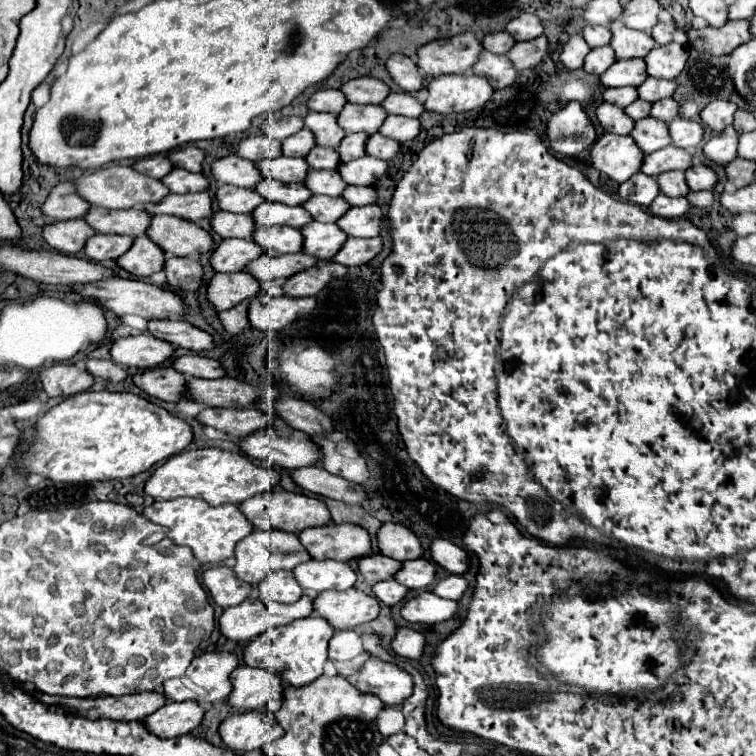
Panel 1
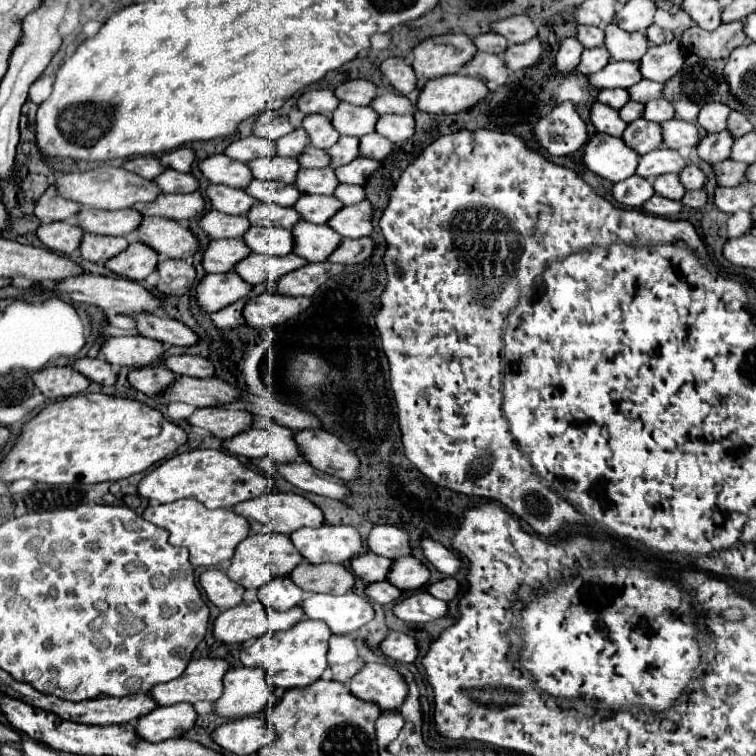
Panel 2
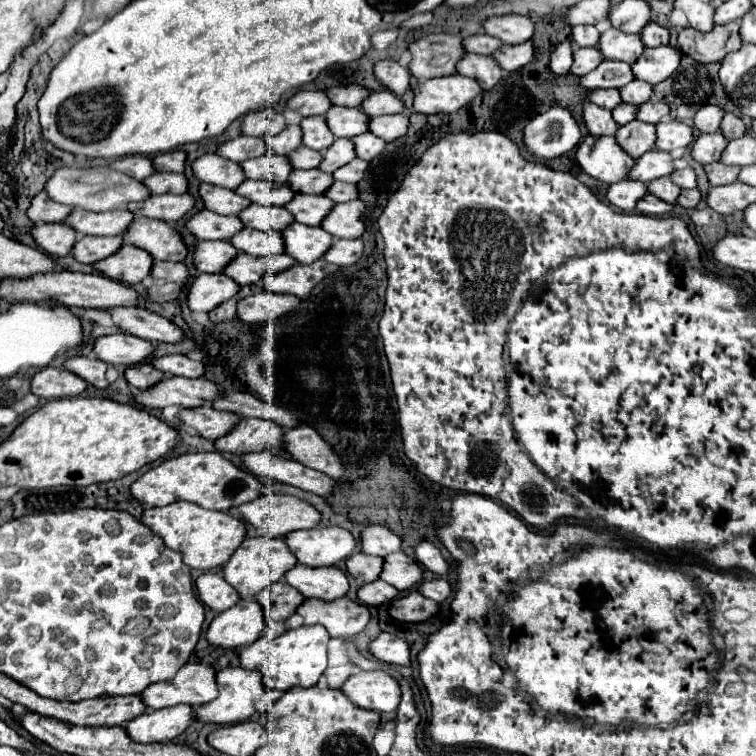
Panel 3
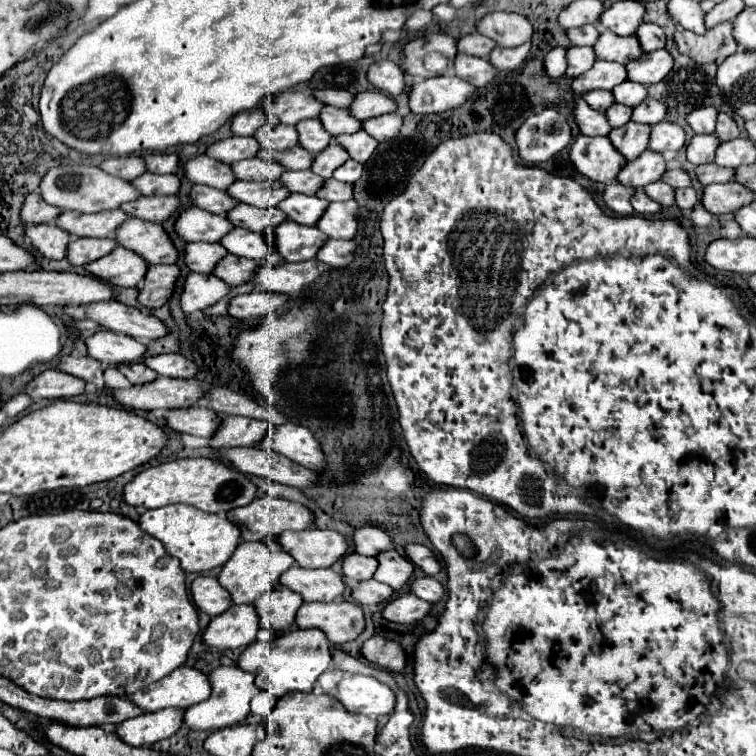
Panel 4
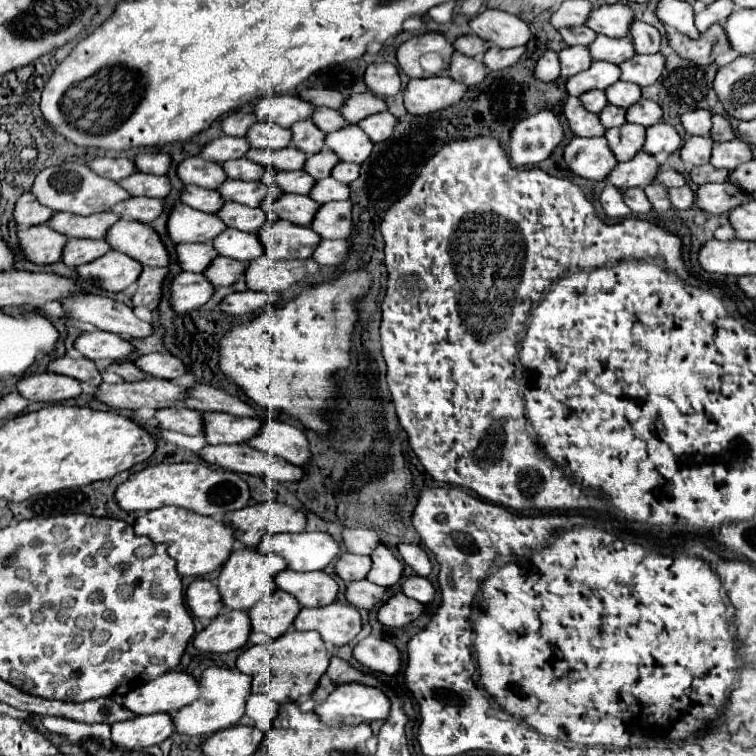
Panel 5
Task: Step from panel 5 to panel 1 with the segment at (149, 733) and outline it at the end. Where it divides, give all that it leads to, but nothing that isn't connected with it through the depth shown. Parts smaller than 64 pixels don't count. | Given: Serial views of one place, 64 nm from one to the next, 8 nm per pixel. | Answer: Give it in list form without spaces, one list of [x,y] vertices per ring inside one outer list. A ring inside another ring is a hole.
[[[180,702],[180,704],[164,704],[154,714],[144,720],[144,726],[150,734],[160,738],[176,738],[192,732],[202,722],[202,708],[196,702]]]

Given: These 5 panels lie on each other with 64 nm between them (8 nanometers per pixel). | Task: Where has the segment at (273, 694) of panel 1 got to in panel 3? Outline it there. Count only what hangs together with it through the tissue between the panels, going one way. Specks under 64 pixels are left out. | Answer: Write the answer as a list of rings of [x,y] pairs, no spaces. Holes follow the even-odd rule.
[[[222,668],[216,674],[218,698],[194,708],[194,720],[204,724],[238,724],[254,714],[254,700],[264,694],[264,684],[260,684],[260,672],[236,668]]]

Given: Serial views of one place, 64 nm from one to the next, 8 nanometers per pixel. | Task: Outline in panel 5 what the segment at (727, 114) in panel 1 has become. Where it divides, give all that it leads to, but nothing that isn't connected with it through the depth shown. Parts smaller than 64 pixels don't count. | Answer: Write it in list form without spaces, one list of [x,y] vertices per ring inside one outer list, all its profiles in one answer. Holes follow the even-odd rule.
[[[692,110],[680,116],[682,128],[688,134],[696,134],[696,136],[708,136],[708,128],[712,128],[712,114],[708,110]]]

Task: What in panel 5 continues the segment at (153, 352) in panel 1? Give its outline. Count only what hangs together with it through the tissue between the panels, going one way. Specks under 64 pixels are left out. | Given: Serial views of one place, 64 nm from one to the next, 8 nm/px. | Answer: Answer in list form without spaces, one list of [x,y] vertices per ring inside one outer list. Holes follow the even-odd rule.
[[[94,330],[94,332],[84,332],[76,338],[74,348],[88,360],[120,360],[128,358],[134,352],[134,346],[120,338],[118,334]]]

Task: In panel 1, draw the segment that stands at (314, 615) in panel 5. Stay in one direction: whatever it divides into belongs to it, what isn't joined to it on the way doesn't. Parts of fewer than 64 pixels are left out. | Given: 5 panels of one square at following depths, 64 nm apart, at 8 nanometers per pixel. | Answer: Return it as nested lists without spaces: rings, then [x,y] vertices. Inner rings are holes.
[[[356,588],[344,592],[320,592],[312,604],[314,612],[328,620],[334,630],[352,630],[374,620],[380,612],[378,600]]]

